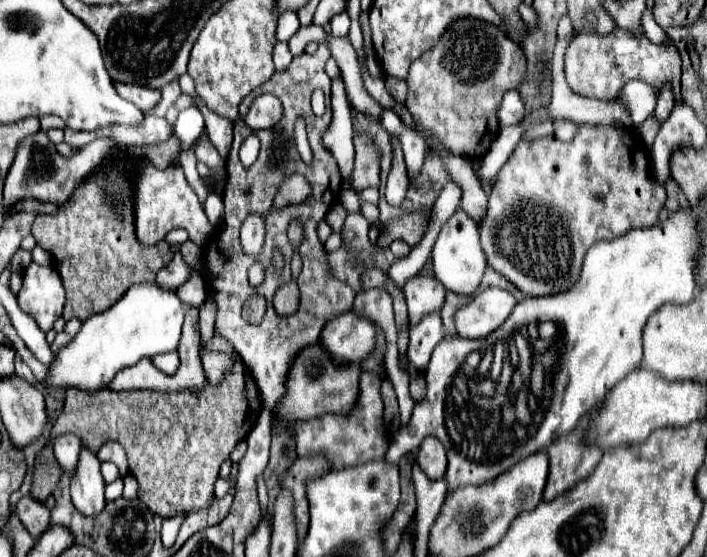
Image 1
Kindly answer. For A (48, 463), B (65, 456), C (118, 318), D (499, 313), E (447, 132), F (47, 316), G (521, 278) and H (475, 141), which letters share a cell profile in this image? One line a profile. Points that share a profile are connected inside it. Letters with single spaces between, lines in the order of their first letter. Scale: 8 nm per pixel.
A
B
C
D
E H
F
G

